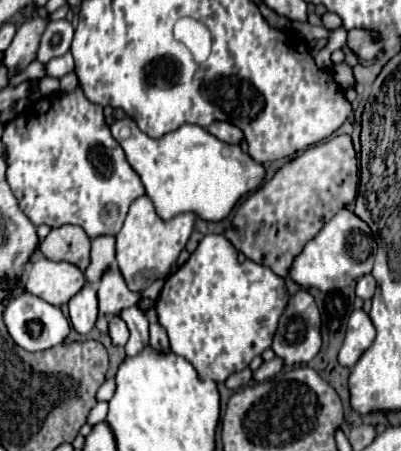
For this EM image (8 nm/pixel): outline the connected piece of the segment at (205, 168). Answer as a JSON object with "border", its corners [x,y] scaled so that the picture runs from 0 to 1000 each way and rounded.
{"border":[[[307,259],[277,277],[277,295],[307,326],[327,370],[352,392],[401,486],[476,468],[511,490],[556,490],[586,450],[611,428],[646,419],[661,397],[656,361],[611,339],[601,322],[556,317],[496,277],[461,273],[446,286],[411,295],[401,308],[382,308],[362,299],[327,259]]]}

